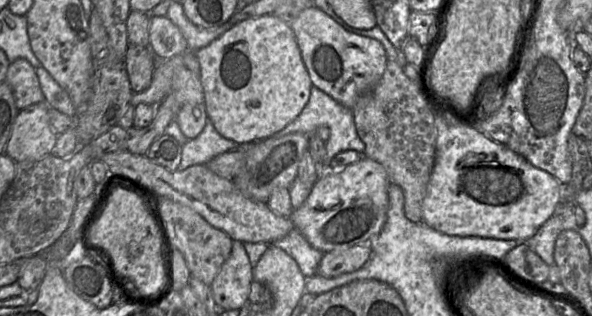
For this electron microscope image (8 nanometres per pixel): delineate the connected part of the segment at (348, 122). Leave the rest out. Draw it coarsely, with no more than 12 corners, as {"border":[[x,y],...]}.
{"border":[[315,86],[302,112],[272,137],[330,129],[327,171],[340,152],[364,154],[352,110]]}

